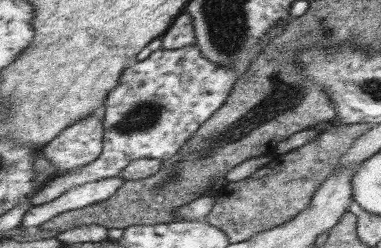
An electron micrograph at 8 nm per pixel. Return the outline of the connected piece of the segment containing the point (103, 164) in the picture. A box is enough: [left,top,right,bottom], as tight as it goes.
[32,45,236,205]

